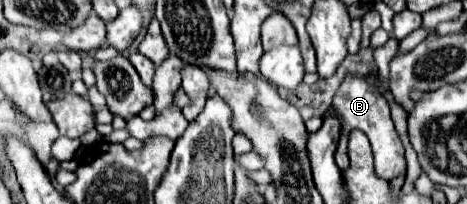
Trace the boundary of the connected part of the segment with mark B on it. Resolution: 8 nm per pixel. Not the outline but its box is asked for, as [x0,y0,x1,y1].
[333,74,405,180]

